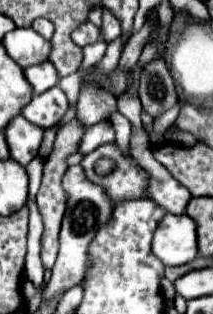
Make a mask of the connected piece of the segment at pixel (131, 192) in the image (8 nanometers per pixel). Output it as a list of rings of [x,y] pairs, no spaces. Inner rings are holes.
[[[116,142],[98,146],[94,152],[86,154],[82,158],[80,166],[84,168],[86,178],[92,184],[104,188],[104,192],[112,198],[114,204],[122,202],[122,200],[146,198],[150,174],[142,166],[138,166],[130,154],[124,154]],[[102,156],[110,156],[118,164],[118,172],[114,172],[114,176],[104,176],[104,178],[94,176],[94,160],[98,160]]]

